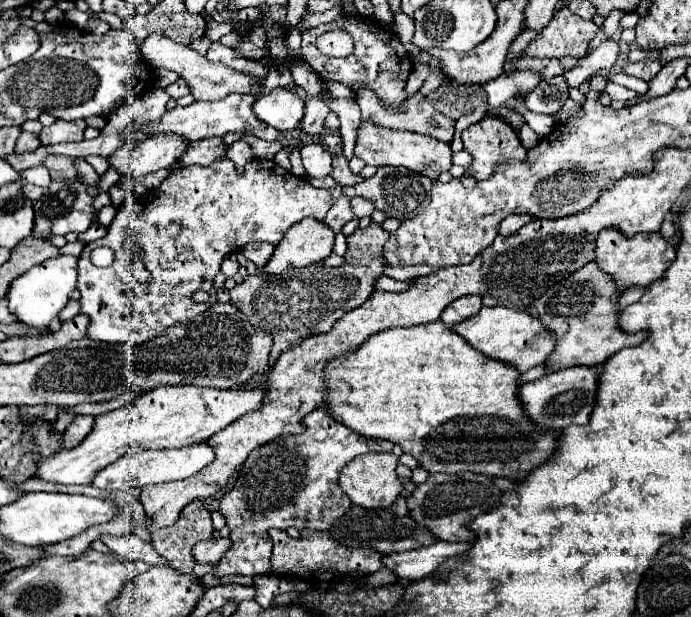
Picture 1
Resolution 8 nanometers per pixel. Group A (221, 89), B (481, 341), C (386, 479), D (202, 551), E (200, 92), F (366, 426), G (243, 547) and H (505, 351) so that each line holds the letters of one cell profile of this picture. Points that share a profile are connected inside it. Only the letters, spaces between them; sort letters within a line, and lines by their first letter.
A E
B H
C
D
F
G

